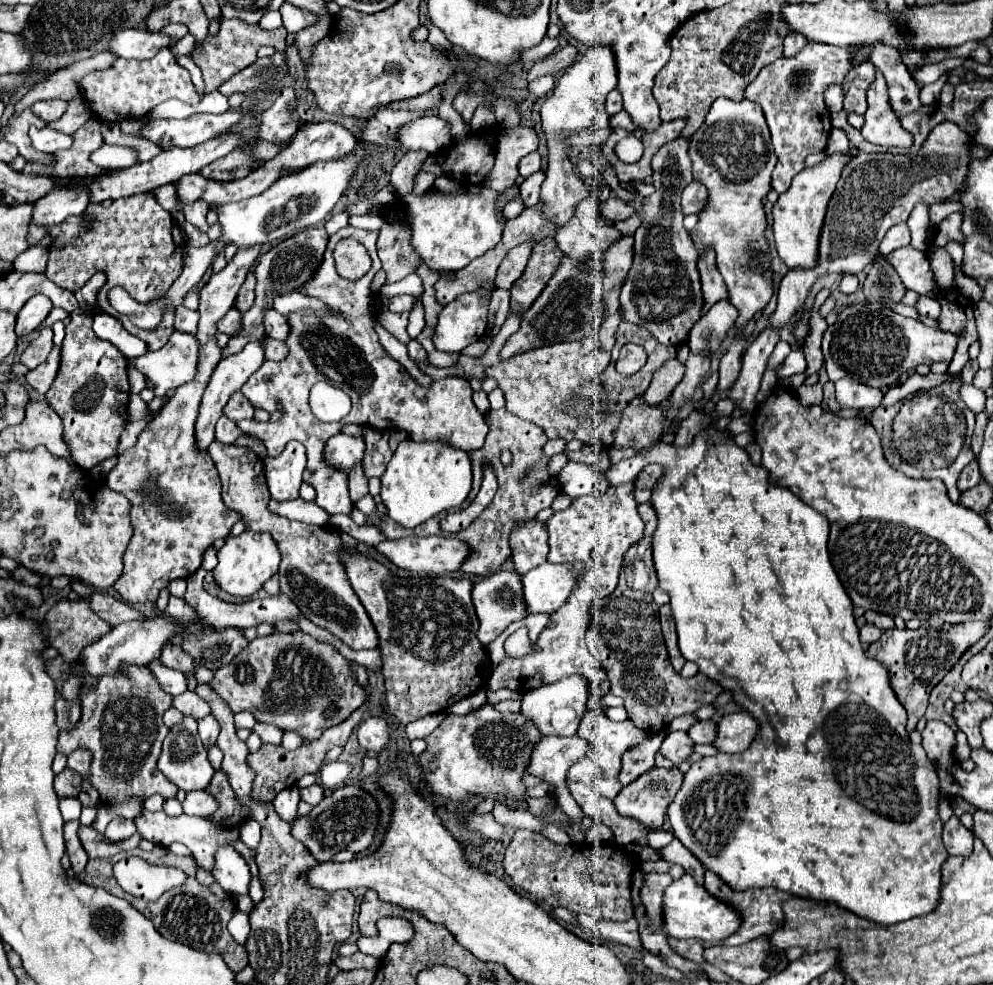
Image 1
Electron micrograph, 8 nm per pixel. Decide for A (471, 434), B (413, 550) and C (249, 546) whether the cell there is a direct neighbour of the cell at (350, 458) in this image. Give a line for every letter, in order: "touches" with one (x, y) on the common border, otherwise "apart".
A: touches (330, 465)
B: apart
C: apart

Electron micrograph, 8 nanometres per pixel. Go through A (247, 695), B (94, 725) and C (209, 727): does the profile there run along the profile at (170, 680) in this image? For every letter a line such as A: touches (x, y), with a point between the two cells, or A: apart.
A: apart
B: touches (158, 683)
C: apart

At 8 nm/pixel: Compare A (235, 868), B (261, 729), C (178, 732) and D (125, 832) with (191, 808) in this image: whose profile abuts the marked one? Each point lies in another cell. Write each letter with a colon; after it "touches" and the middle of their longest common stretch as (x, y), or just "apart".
A: apart
B: apart
C: touches (196, 789)
D: apart

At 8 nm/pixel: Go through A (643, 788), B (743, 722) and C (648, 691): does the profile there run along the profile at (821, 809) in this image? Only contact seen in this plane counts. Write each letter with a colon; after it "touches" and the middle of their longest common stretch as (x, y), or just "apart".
A: touches (676, 794)
B: touches (753, 740)
C: touches (709, 677)

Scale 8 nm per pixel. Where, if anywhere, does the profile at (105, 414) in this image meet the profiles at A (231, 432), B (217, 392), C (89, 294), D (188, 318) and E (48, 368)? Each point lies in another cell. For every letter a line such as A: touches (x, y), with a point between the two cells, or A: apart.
A: apart
B: apart
C: touches (87, 308)
D: apart
E: touches (56, 373)

